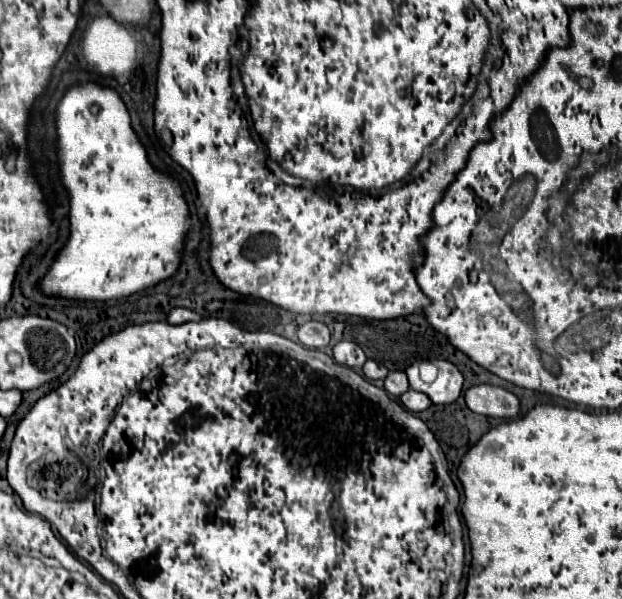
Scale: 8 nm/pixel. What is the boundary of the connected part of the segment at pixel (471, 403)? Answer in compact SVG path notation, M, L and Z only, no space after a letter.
M489 384L469 388L465 394L465 402L467 408L473 410L475 414L483 414L491 418L511 420L517 418L521 412L521 404L515 394L511 394L505 388L497 388Z

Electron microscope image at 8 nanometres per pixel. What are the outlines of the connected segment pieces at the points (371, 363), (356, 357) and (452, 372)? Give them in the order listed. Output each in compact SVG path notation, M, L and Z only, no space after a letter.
M367 360L367 362L363 364L363 374L365 374L367 378L371 378L371 380L375 380L375 378L385 378L387 372L389 372L389 370L387 370L385 366L377 364L375 360Z
M339 342L333 346L333 358L351 368L361 368L361 364L367 360L365 352L355 342Z
M435 360L435 366L439 368L437 380L433 384L425 384L419 376L417 364L411 364L405 370L409 376L409 386L417 392L427 394L433 404L453 404L463 392L463 376L457 366L447 360Z

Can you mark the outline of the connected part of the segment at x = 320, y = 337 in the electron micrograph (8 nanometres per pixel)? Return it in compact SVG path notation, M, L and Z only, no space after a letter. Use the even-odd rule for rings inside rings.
M311 320L311 322L305 322L299 332L297 332L299 340L303 346L307 348L325 348L329 344L329 328L323 324L323 322L317 322L317 320Z

